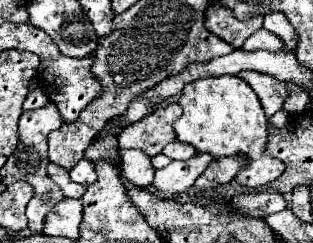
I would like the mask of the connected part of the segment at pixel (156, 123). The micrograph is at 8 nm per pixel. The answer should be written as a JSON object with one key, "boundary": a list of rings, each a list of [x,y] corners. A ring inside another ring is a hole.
{"boundary":[[[168,104],[156,108],[144,122],[136,122],[136,126],[126,126],[126,130],[118,136],[118,146],[122,150],[138,148],[148,156],[156,156],[164,150],[168,142],[174,140],[172,124],[182,114],[178,104]]]}

